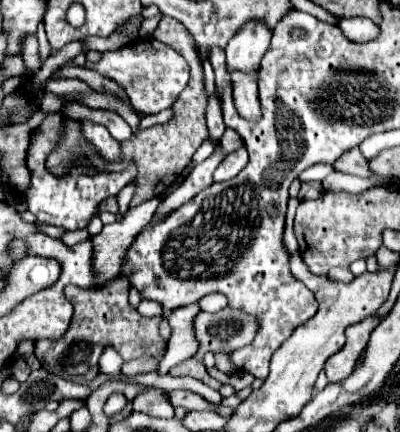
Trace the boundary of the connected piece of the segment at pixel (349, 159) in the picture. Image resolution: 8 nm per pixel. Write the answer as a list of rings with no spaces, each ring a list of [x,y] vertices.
[[[358,146],[350,148],[348,152],[344,152],[334,162],[334,170],[336,172],[344,172],[344,174],[354,174],[354,176],[374,176],[372,170],[368,168],[368,160],[362,156]]]

